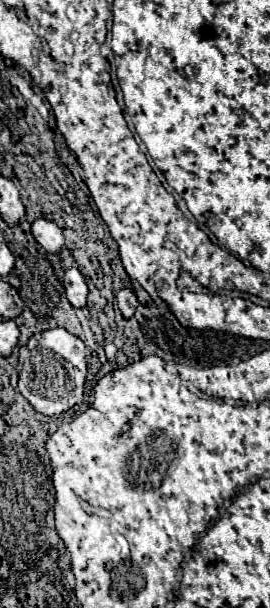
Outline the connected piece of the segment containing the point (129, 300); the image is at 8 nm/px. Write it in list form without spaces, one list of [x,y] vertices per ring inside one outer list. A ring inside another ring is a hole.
[[[121,288],[121,290],[115,294],[115,298],[117,298],[117,304],[119,304],[121,314],[123,314],[125,318],[131,318],[133,312],[135,312],[135,308],[139,306],[135,292],[129,290],[129,288]]]

